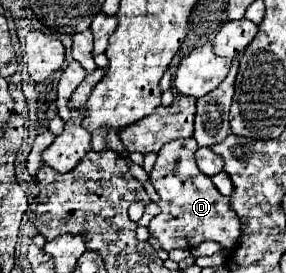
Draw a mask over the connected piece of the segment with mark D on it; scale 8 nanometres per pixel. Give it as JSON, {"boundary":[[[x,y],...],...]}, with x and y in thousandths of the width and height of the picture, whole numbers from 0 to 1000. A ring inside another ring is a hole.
{"boundary":[[[626,505],[584,520],[549,571],[549,593],[521,637],[521,659],[556,711],[563,777],[521,813],[514,842],[563,886],[570,916],[682,908],[717,879],[766,886],[787,916],[808,916],[836,864],[836,791],[815,777],[801,725],[780,718],[731,645],[717,645],[682,601],[689,520],[675,505]]]}

